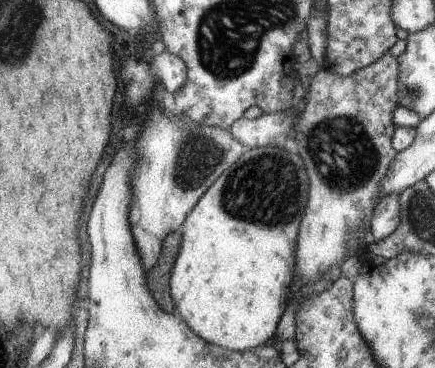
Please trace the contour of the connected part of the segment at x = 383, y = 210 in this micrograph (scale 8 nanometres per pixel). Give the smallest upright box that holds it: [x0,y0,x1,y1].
[368,195,400,241]

